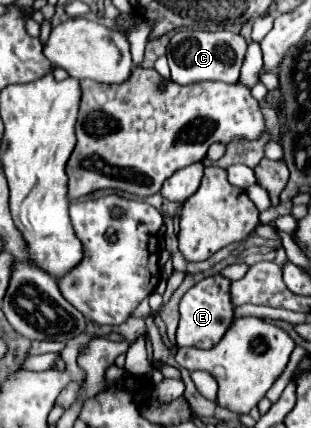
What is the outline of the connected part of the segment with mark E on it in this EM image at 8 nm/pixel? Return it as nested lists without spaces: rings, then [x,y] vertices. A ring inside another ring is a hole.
[[[206,276],[198,286],[192,286],[180,300],[180,324],[176,344],[188,348],[212,348],[220,342],[232,322],[234,306],[230,304],[230,280],[224,276]]]

